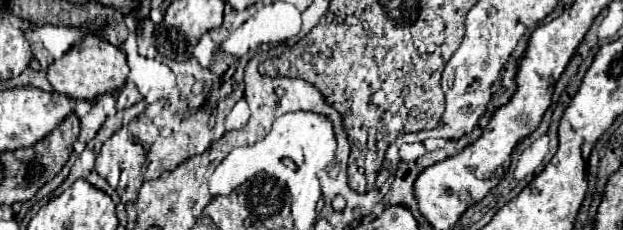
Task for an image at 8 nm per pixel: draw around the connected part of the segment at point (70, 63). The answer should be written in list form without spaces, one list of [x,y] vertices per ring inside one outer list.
[[[85,36],[77,46],[73,46],[63,58],[55,60],[47,72],[47,78],[55,92],[73,98],[73,100],[99,100],[105,94],[113,94],[121,90],[127,82],[129,66],[125,62],[123,52],[117,46],[111,46],[109,42],[97,38],[97,36]]]

